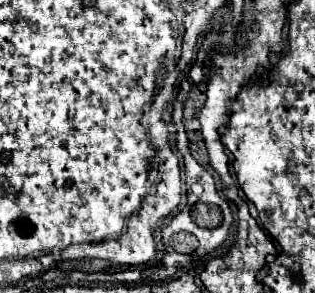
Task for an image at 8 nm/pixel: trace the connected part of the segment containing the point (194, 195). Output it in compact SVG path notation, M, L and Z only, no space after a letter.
M184 79L179 85L179 93L174 100L174 110L172 110L172 122L176 126L176 148L180 150L184 158L184 168L186 168L186 186L188 186L188 202L186 208L176 214L170 222L162 226L162 244L164 244L164 254L162 254L162 270L166 276L172 276L176 270L184 268L188 262L194 260L194 252L198 254L208 254L214 248L218 248L232 226L232 210L224 198L218 196L216 186L212 176L192 158L190 148L188 148L188 138L182 126L182 104L184 104L193 84Z

